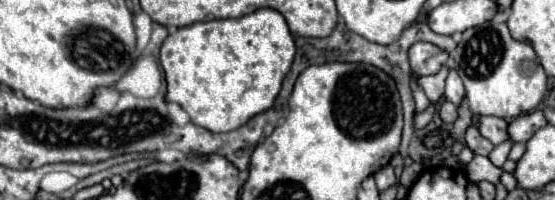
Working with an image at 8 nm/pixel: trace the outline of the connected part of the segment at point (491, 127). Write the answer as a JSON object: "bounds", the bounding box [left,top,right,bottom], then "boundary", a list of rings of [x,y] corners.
{"bounds":[478,116,510,144],"boundary":[[[482,116],[478,130],[492,144],[502,144],[502,142],[510,140],[510,136],[508,136],[508,120],[498,118],[498,116]]]}

